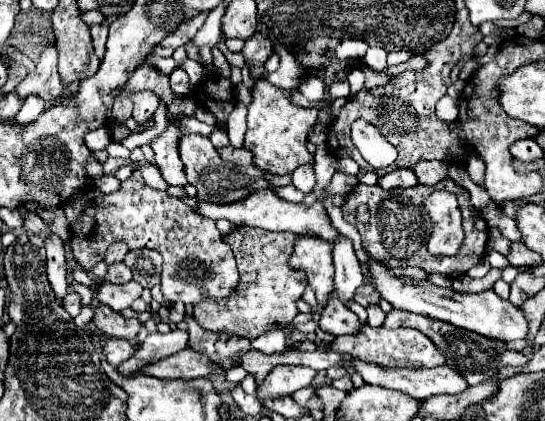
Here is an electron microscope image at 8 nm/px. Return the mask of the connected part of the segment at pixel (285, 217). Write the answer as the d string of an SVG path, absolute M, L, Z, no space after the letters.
M258 189L258 191L250 193L248 197L234 201L234 203L226 203L226 205L198 201L196 213L204 215L208 219L214 219L214 221L216 219L228 219L236 227L248 225L248 227L260 227L266 231L290 231L294 235L312 235L312 237L318 237L322 241L330 241L330 243L336 243L336 239L342 237L338 233L338 229L332 225L326 209L322 205L322 199L316 199L316 203L312 207L306 207L306 205L290 203L290 201L278 197L278 193L270 191L270 189Z

